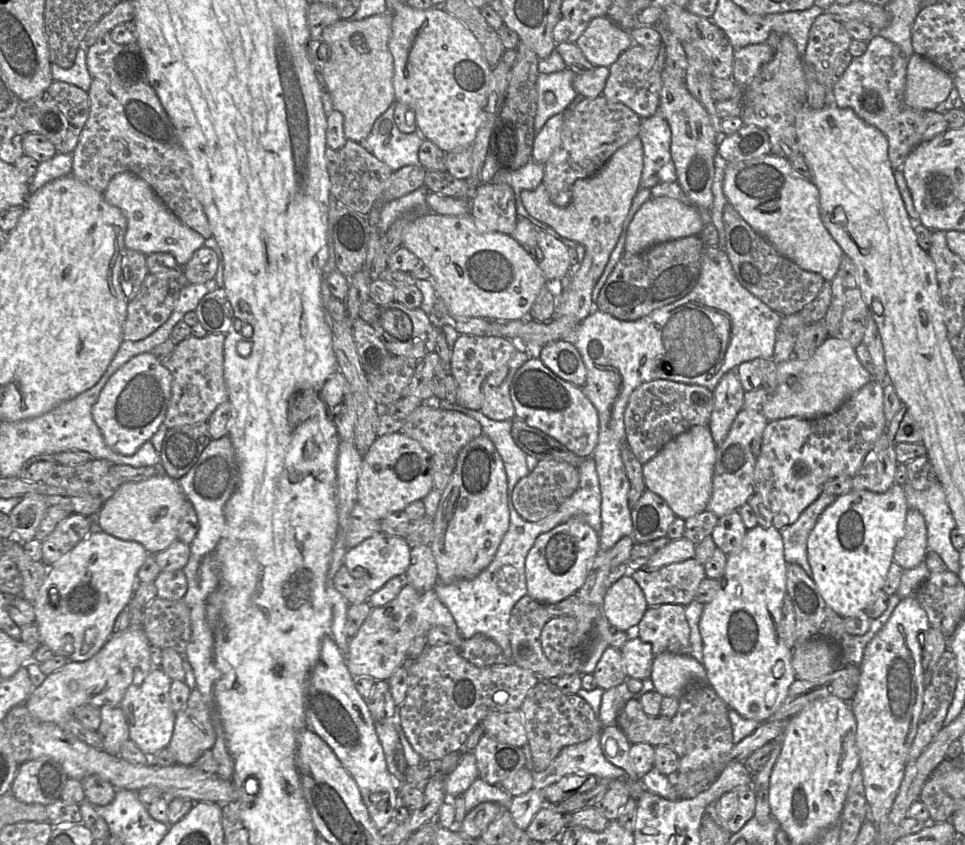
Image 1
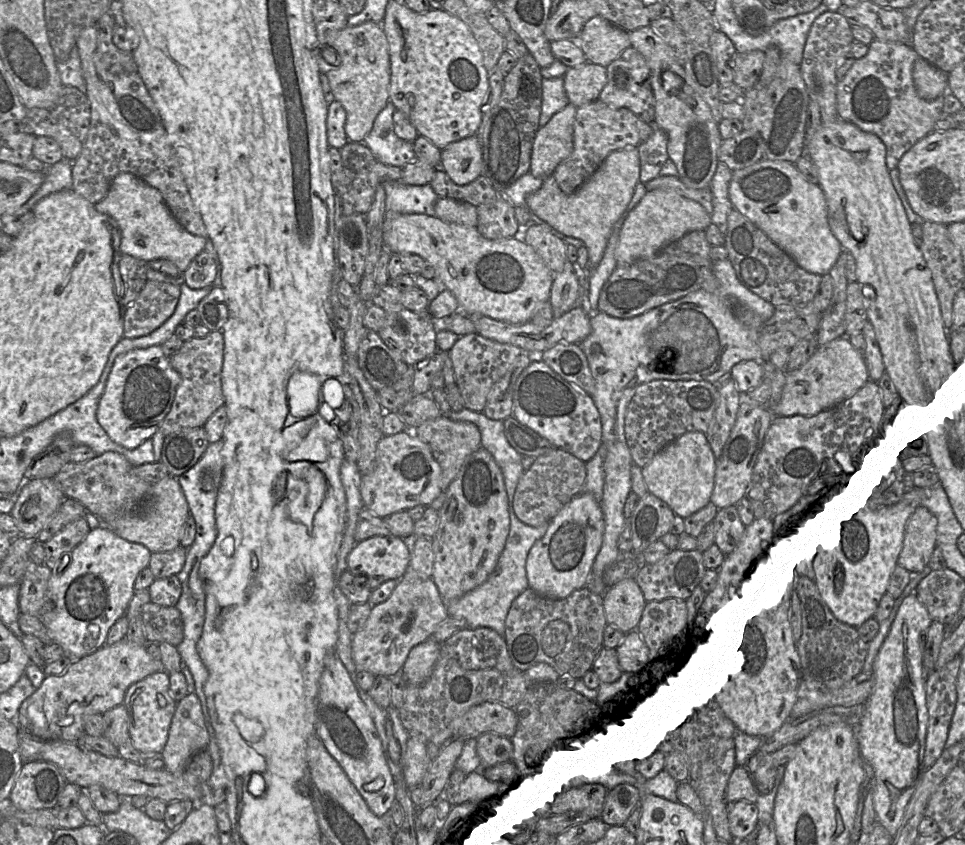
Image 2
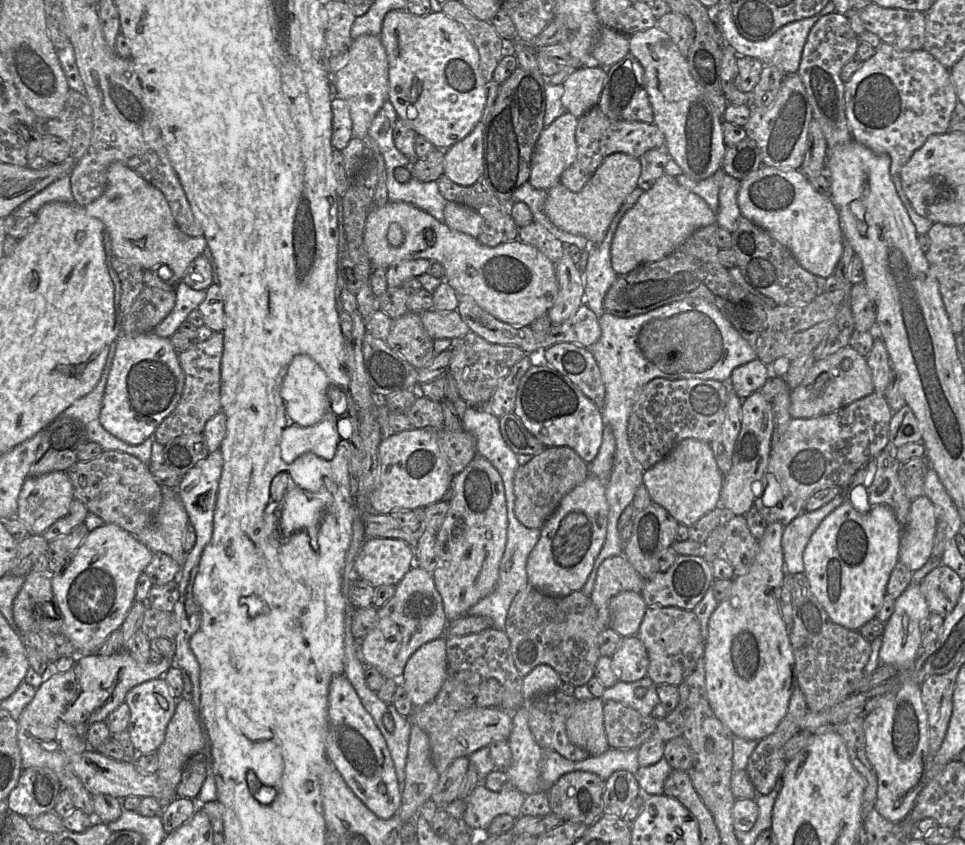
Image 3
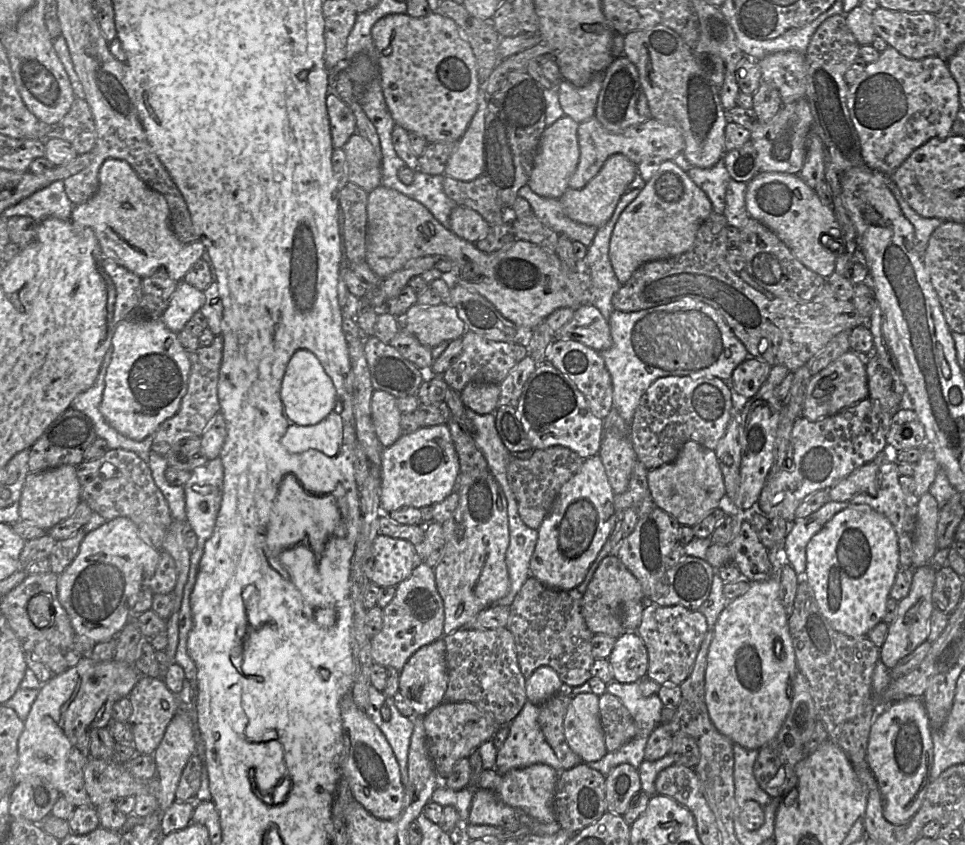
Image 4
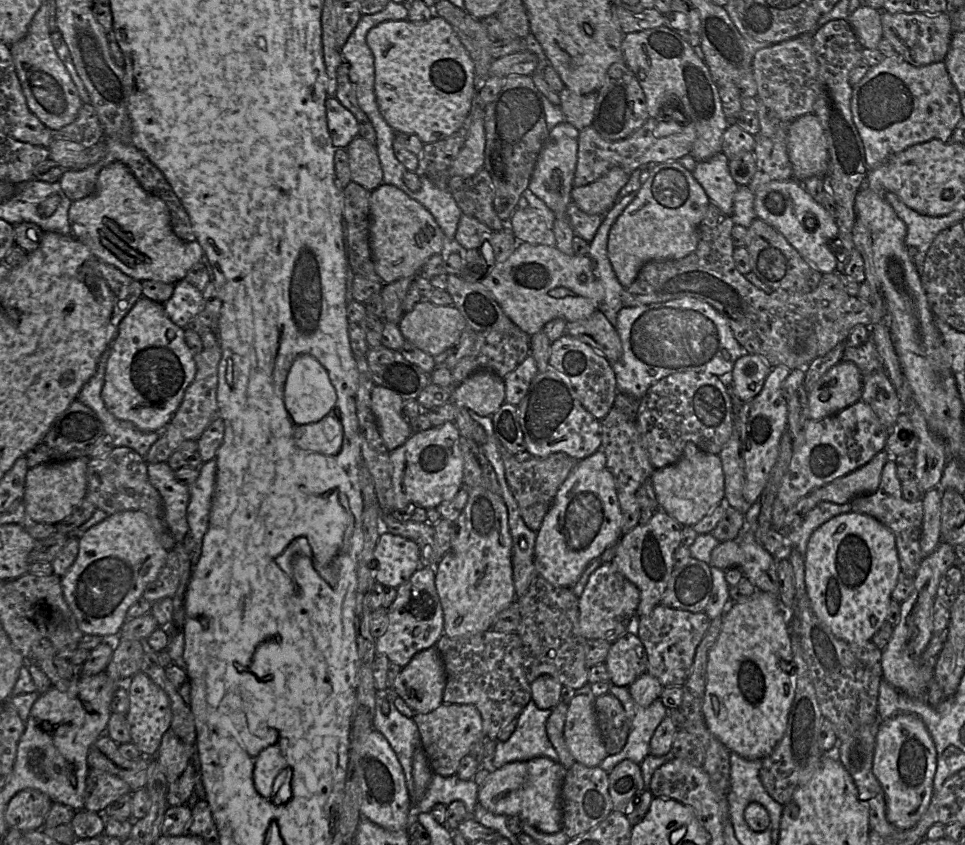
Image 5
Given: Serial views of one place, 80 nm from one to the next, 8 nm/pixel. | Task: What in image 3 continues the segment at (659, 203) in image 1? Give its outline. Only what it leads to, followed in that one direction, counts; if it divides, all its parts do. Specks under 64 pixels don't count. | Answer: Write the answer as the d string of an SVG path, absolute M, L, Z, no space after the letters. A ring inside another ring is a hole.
M663 174L620 220L611 245L612 267L617 275L624 275L640 264L658 261L676 250L697 229L713 223L716 213L700 196L678 184L675 177Z

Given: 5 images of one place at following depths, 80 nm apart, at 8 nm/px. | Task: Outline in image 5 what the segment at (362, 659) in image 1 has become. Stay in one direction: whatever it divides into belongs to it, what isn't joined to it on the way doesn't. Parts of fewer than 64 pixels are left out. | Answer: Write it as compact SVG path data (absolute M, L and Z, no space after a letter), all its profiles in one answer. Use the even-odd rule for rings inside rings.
M421 566L406 583L396 588L396 599L386 610L387 630L375 639L377 655L386 656L402 669L417 653L436 646L443 635L444 614L435 586L435 576L435 567Z

